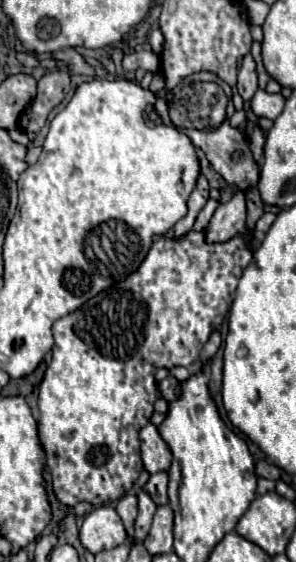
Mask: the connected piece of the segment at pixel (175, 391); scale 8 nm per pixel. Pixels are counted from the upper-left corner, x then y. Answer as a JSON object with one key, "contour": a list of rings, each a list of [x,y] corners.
{"contour":[[[168,375],[168,377],[158,385],[158,389],[160,389],[160,393],[162,393],[162,397],[164,397],[166,401],[174,401],[174,399],[178,399],[178,395],[180,395],[180,381],[178,381],[176,377]]]}

